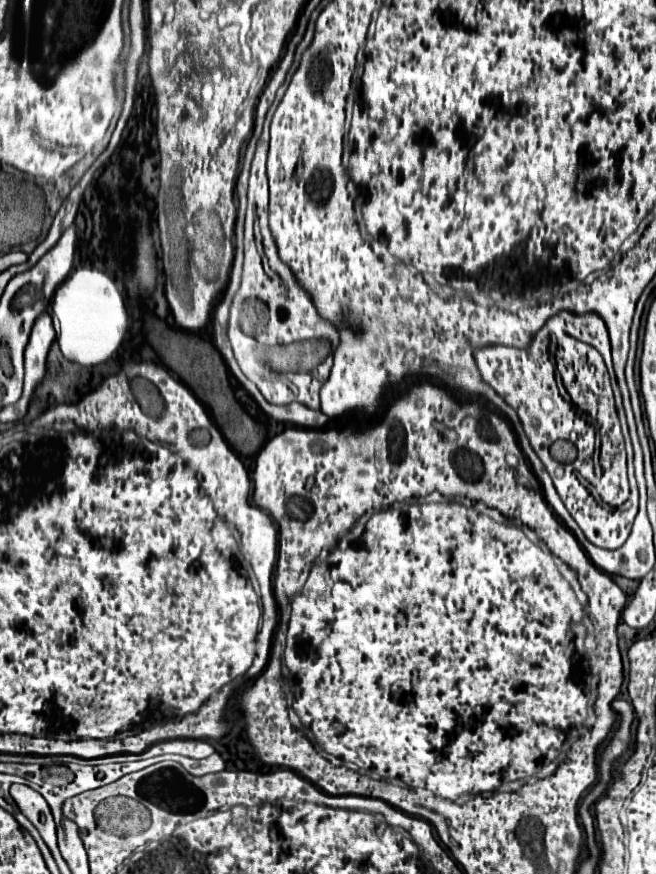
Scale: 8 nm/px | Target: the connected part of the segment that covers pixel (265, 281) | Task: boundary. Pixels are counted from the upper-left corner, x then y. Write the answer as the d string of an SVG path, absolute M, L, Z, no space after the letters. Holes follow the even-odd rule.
M249 208L244 223L244 263L240 289L234 297L232 311L230 311L230 321L228 321L228 337L230 337L232 349L234 349L234 357L240 365L240 369L242 369L242 373L264 393L266 401L270 401L274 405L286 405L286 403L298 401L298 403L302 403L310 409L320 409L320 387L324 385L324 381L330 375L332 355L328 355L316 367L300 369L304 373L280 373L276 369L286 369L288 361L286 361L286 365L282 365L282 361L276 361L276 357L272 357L274 355L274 345L280 345L280 343L286 343L286 341L292 343L296 340L309 340L314 339L314 337L316 339L328 339L330 343L340 343L338 329L336 329L336 325L332 325L330 321L320 317L320 313L316 311L316 307L314 307L310 295L306 293L306 289L302 289L298 285L298 281L292 275L290 268L281 261L270 231L264 232L264 252L268 256L272 271L278 273L278 279L270 279L264 272L262 258L255 244L255 220L256 212ZM260 345L264 345L266 357L262 357ZM266 359L268 361L272 359L274 365L270 367L266 363Z

